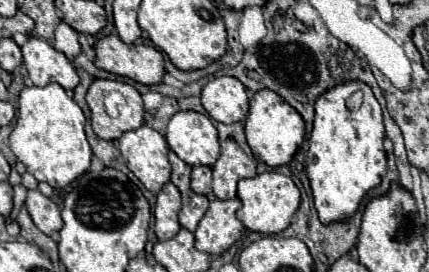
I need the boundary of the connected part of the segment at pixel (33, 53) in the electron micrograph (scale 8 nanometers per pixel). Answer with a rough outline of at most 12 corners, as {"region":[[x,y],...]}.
{"region":[[40,37],[22,45],[34,85],[78,85],[70,59]]}

